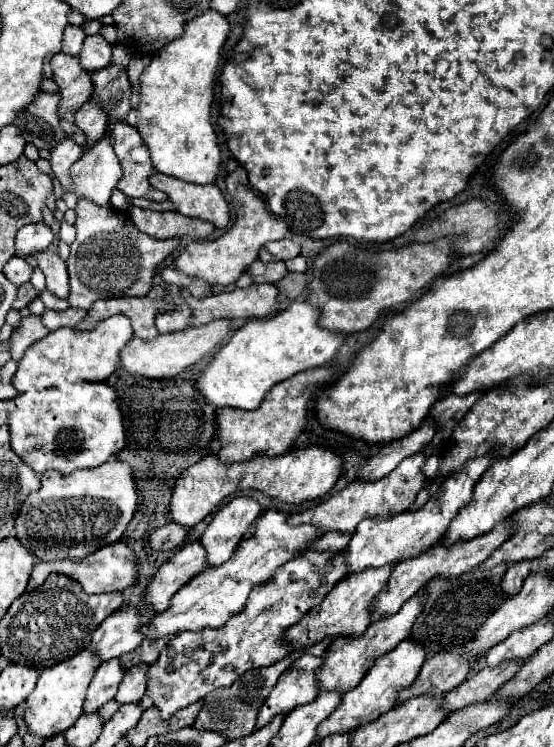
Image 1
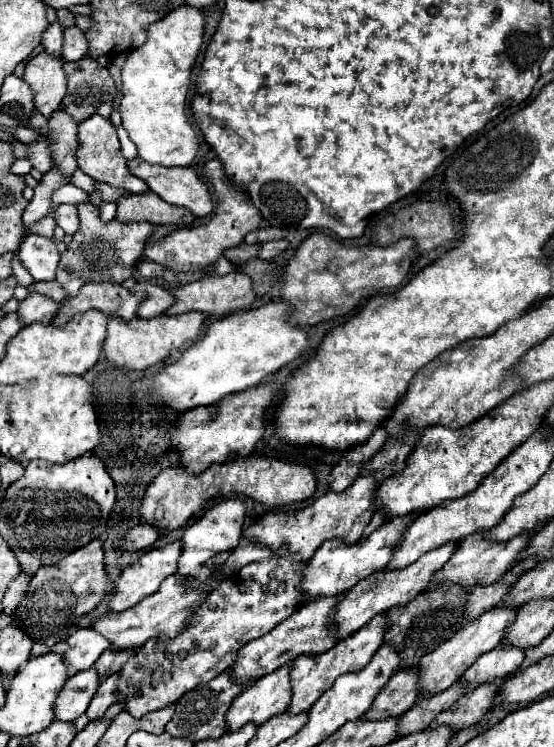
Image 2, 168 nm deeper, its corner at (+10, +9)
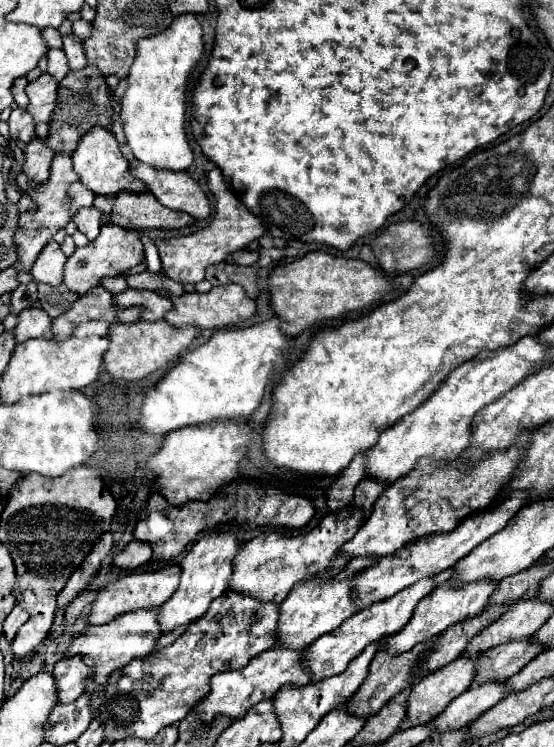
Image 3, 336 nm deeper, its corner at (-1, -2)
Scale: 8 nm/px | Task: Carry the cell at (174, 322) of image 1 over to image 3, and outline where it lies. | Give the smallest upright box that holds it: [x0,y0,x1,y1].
[114,288,172,320]

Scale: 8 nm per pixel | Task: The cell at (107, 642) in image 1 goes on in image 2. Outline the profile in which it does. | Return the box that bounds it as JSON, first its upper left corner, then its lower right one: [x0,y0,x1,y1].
[63,627,111,671]

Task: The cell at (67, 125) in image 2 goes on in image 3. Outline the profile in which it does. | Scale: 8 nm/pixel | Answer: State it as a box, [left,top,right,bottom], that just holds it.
[14,154,78,272]

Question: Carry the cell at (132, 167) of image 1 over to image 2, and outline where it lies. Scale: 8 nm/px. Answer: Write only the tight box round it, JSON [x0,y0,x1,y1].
[77,115,149,193]

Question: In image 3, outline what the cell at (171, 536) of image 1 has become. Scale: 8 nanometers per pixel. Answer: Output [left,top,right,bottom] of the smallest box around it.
[114,540,152,570]

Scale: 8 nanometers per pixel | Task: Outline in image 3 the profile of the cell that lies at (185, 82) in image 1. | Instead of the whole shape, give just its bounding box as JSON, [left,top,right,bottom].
[118,14,202,170]

